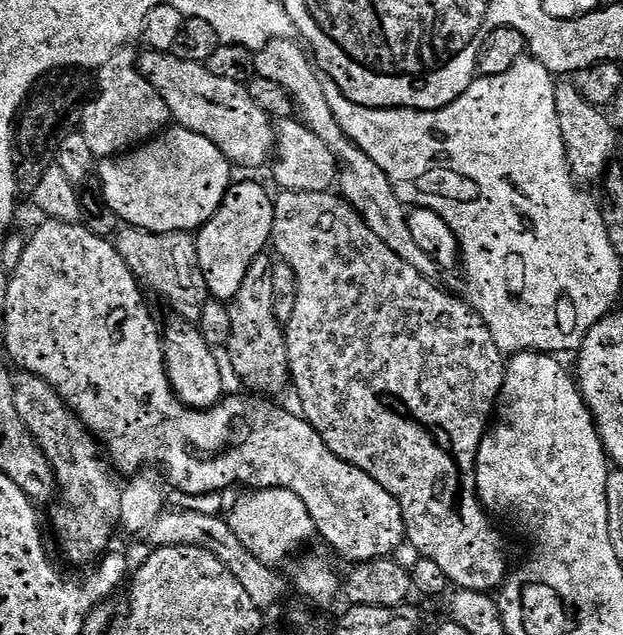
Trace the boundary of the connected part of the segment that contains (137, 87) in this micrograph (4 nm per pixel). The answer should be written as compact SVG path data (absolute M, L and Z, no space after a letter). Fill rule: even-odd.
M133 46L120 48L95 72L95 95L89 101L79 131L87 138L96 158L116 158L166 131L171 117L167 102L147 82L139 67L139 52Z

